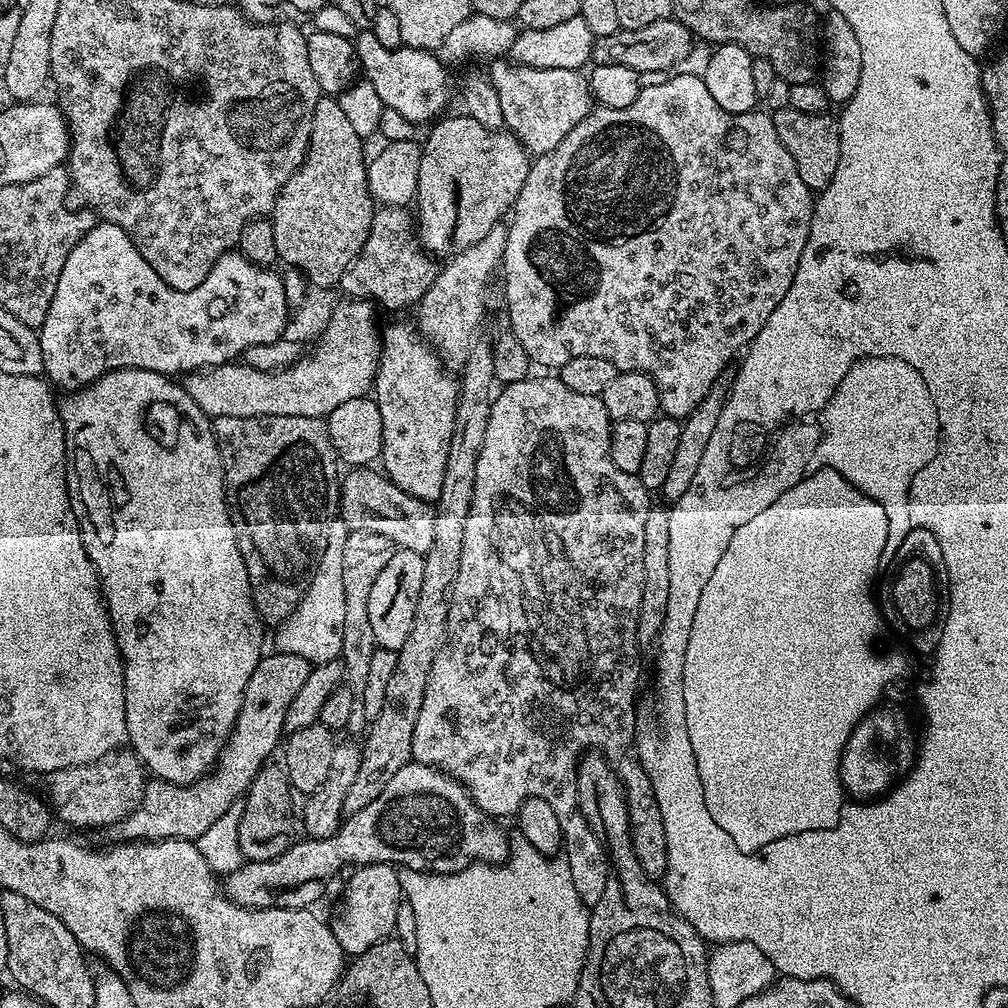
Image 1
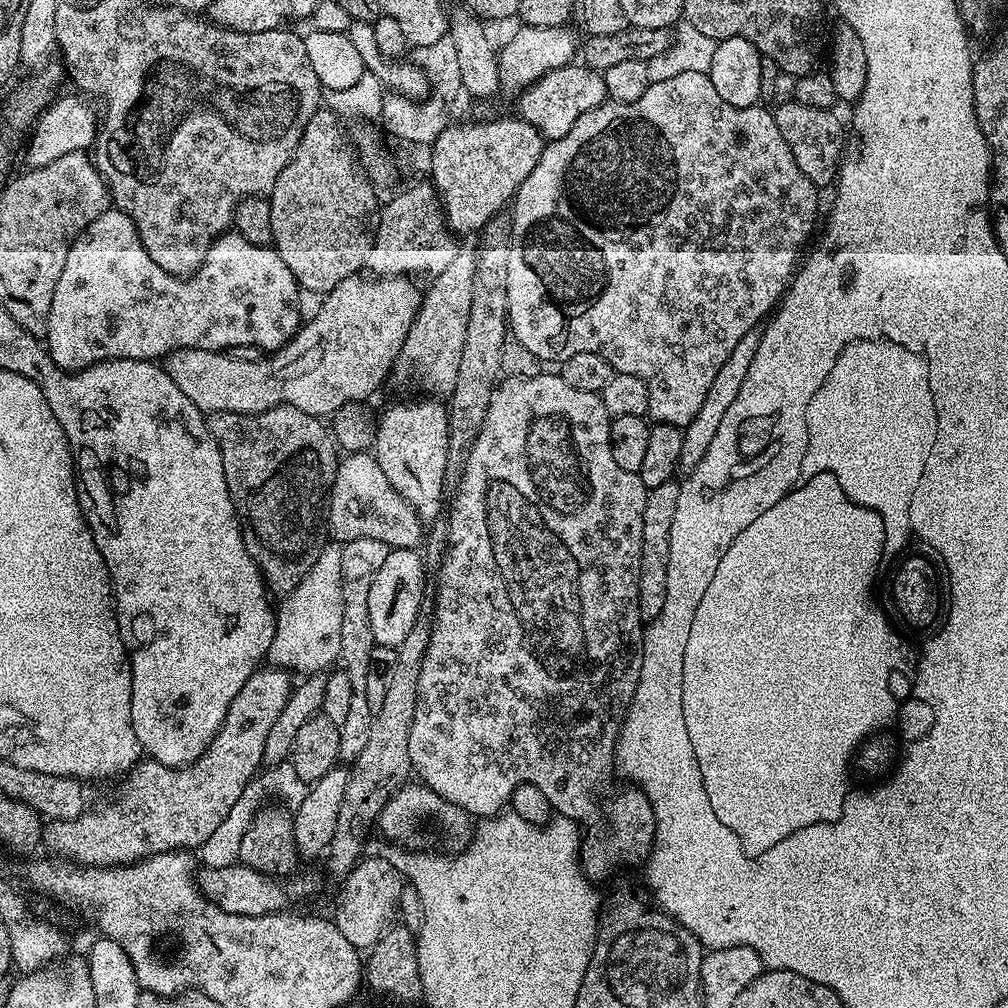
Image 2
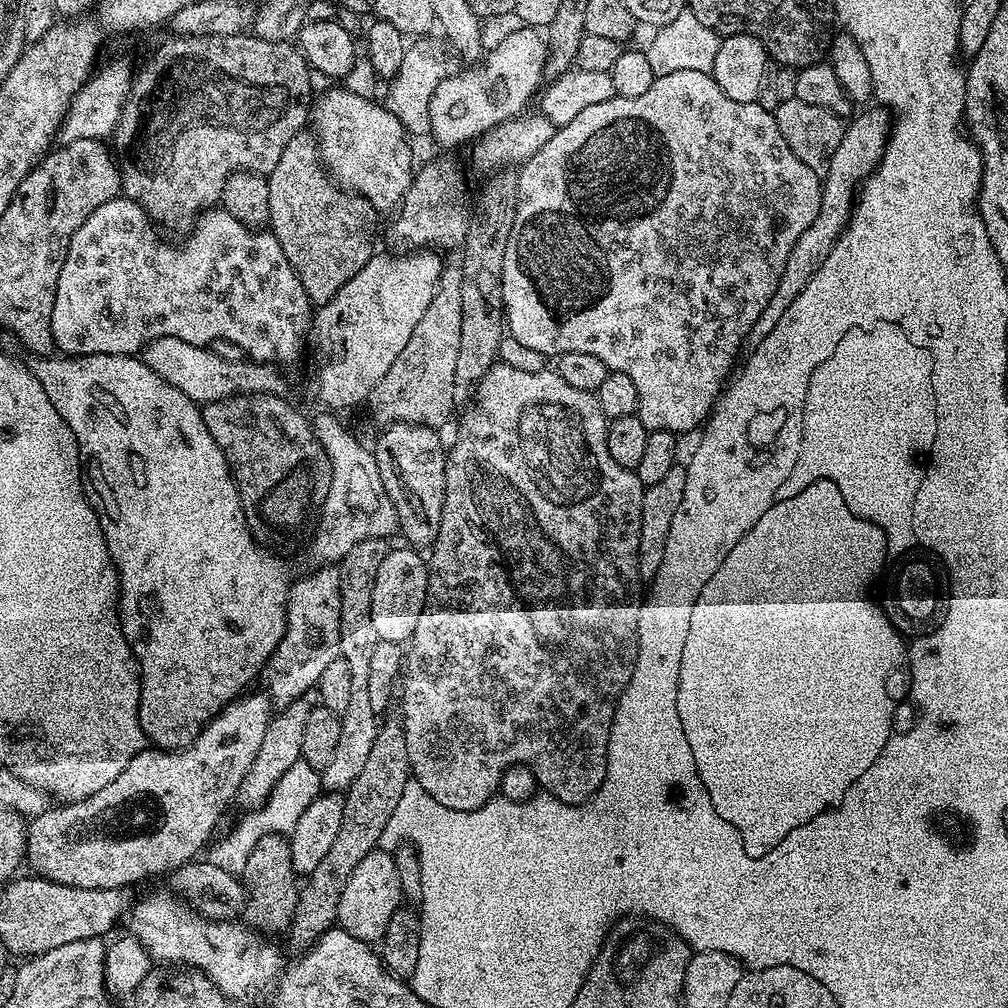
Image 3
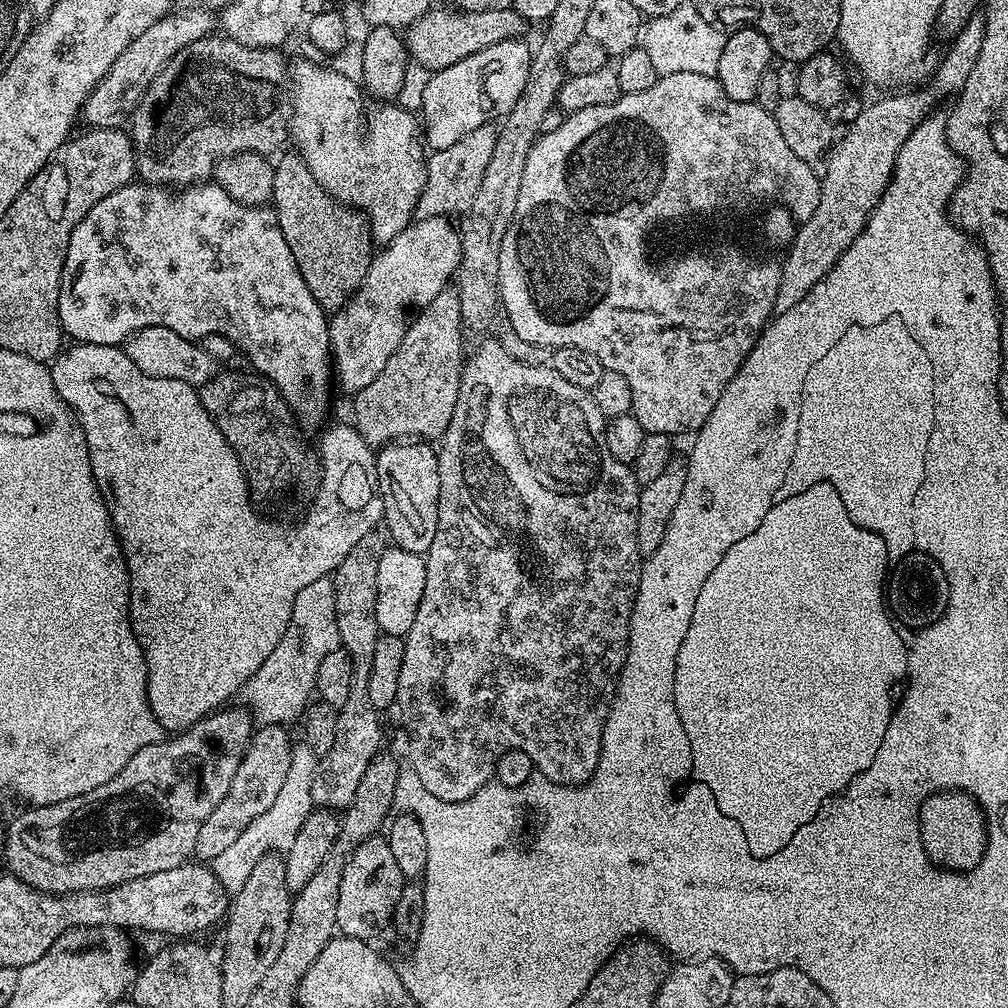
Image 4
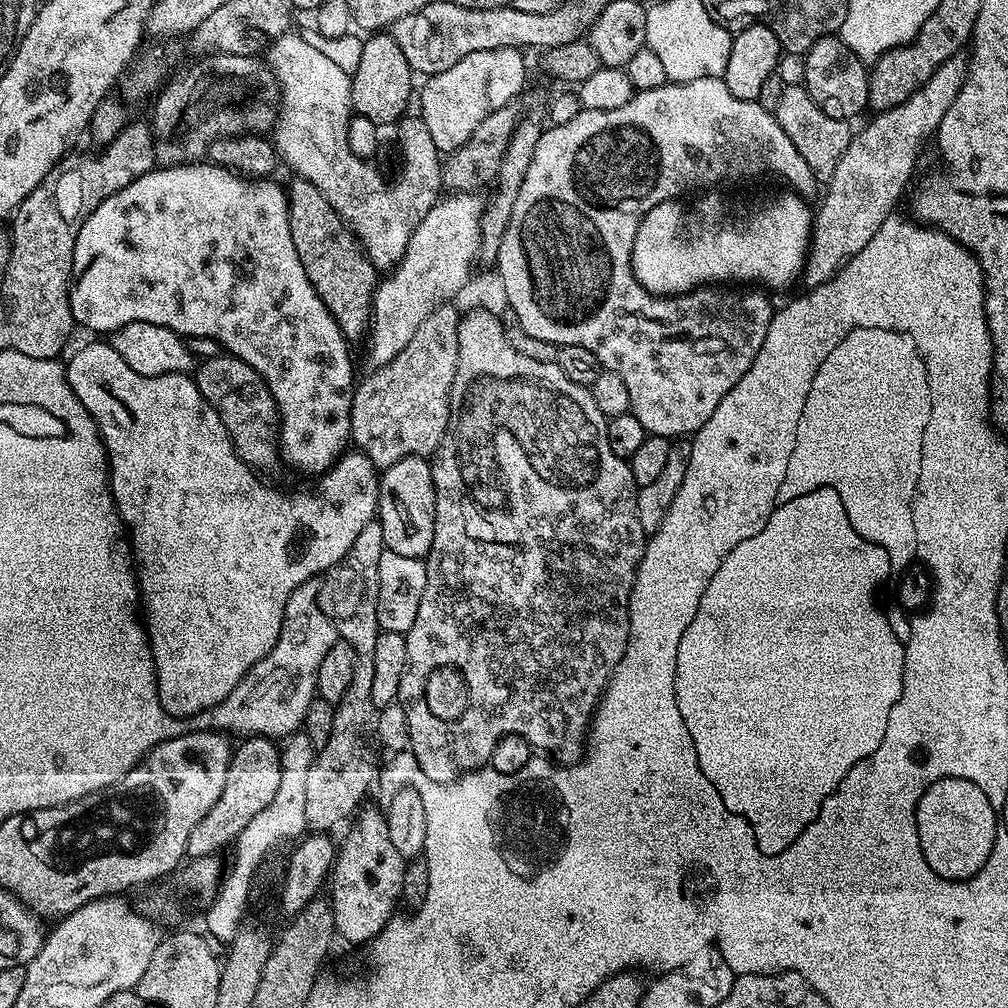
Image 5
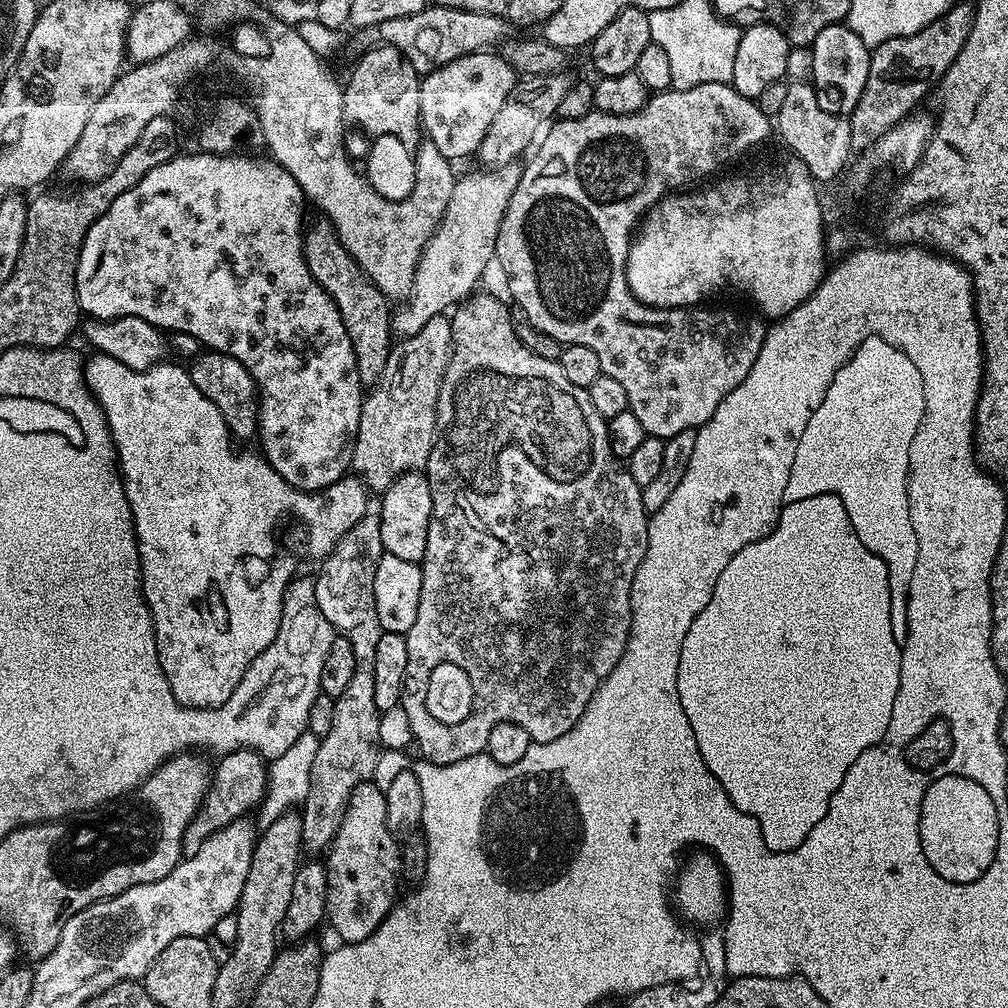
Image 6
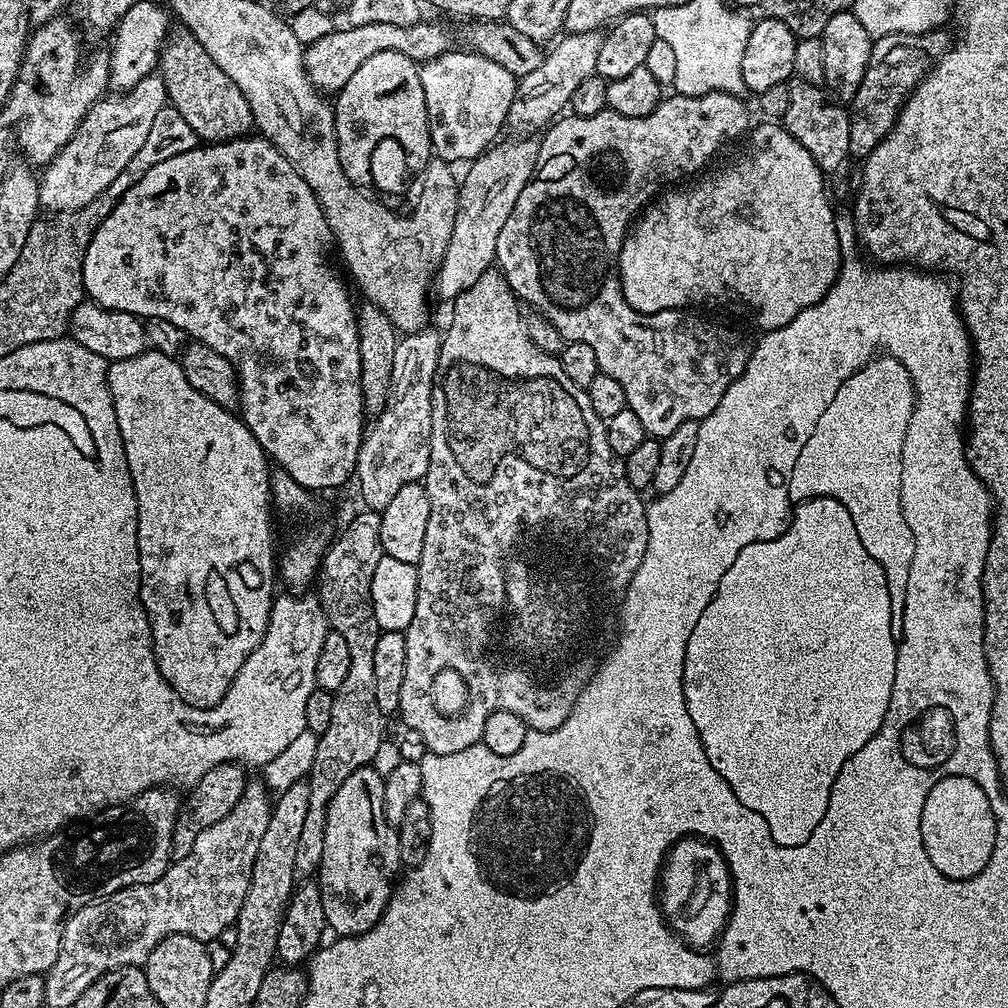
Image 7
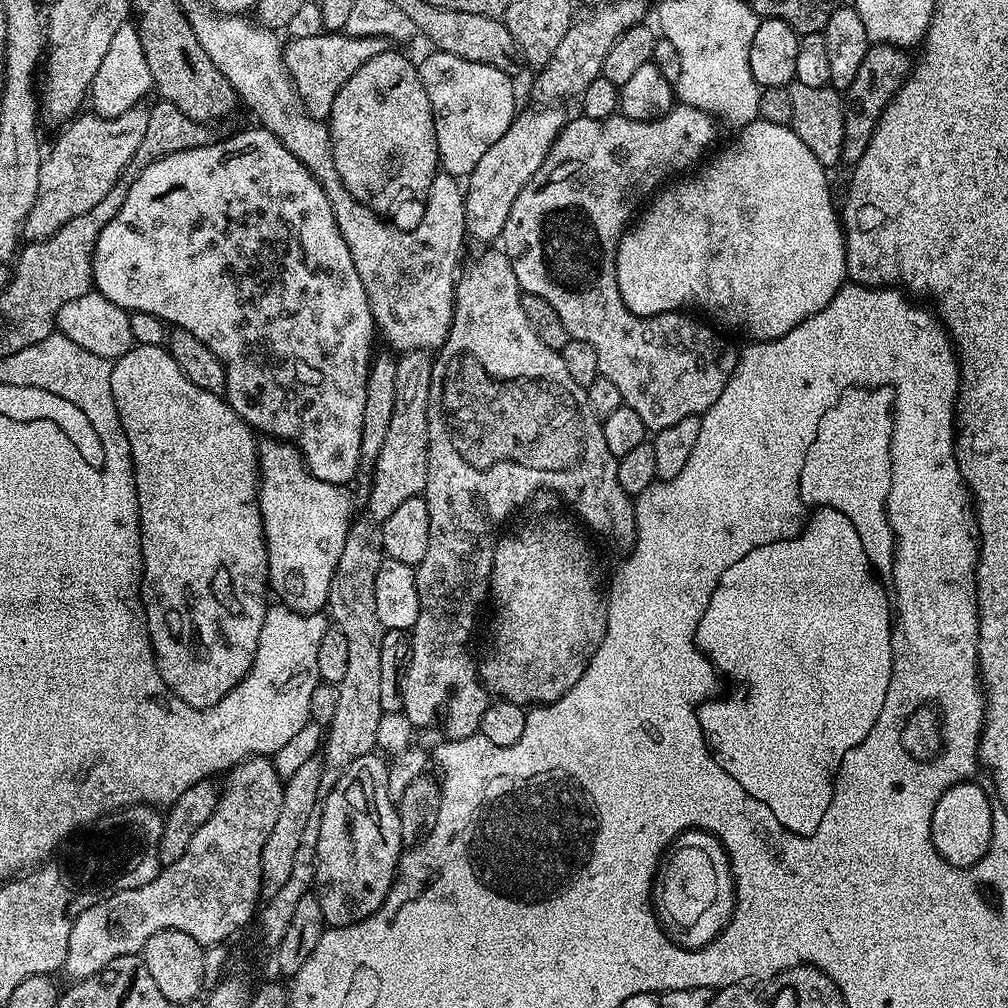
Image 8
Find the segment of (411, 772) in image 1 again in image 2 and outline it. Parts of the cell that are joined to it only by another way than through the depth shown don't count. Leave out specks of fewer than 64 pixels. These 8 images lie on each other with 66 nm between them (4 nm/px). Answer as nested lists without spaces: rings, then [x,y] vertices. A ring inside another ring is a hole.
[[[419,782],[404,784],[389,798],[387,806],[380,811],[379,824],[390,839],[412,848],[408,850],[436,849],[444,854],[463,852],[471,842],[474,831],[473,817],[466,810],[454,806]],[[239,862],[221,863],[219,868],[201,867],[196,872],[196,885],[210,902],[214,902],[224,912],[239,916],[271,916],[283,913],[291,904],[312,896],[320,888],[320,880],[312,872],[297,871],[287,878],[267,876]]]

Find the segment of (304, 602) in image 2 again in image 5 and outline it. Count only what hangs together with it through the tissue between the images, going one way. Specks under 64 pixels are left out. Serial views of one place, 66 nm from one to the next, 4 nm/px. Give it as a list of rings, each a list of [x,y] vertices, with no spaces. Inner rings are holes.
[[[308,610],[306,614],[296,614],[296,630],[300,630],[300,634],[306,636],[281,636],[282,642],[277,642],[270,654],[266,654],[266,658],[262,658],[254,665],[249,672],[242,678],[242,682],[238,682],[238,686],[234,686],[234,690],[224,699],[221,704],[208,709],[203,713],[202,720],[205,720],[209,729],[223,732],[225,734],[233,734],[237,732],[237,737],[247,738],[250,736],[266,736],[269,740],[279,741],[281,738],[287,738],[301,731],[304,715],[310,706],[310,702],[316,696],[316,675],[318,674],[318,666],[322,666],[322,658],[328,651],[330,646],[334,646],[337,634],[336,628],[330,622],[330,618],[326,618],[326,614],[318,614],[316,610]]]

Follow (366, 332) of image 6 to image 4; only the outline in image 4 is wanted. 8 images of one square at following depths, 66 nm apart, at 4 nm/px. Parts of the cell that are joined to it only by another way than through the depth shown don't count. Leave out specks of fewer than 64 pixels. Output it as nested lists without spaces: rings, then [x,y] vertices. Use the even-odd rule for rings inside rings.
[[[299,154],[291,155],[275,161],[274,190],[270,204],[275,211],[278,226],[282,230],[282,238],[286,238],[286,246],[290,246],[290,254],[294,254],[294,262],[298,266],[298,270],[306,282],[306,286],[310,286],[310,294],[314,294],[314,298],[324,307],[325,313],[335,314],[360,289],[370,270],[374,255],[372,231],[362,212],[335,200],[317,182],[314,174],[310,174],[304,159]]]

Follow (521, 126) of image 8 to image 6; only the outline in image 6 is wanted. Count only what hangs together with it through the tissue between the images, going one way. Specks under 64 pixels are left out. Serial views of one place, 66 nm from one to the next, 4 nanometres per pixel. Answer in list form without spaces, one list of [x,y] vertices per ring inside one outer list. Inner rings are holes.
[[[519,163],[504,164],[498,170],[479,170],[472,172],[469,176],[461,175],[454,186],[454,194],[450,194],[448,209],[442,214],[435,232],[428,240],[424,253],[416,267],[416,282],[407,297],[405,308],[400,308],[391,313],[390,324],[401,337],[413,336],[430,322],[430,318],[445,315],[449,310],[455,309],[457,305],[468,299],[477,291],[476,283],[484,276],[488,263],[493,263],[496,255],[496,239],[498,230],[502,226],[502,218],[506,214],[506,206],[514,194],[514,190],[520,181],[522,171]]]

